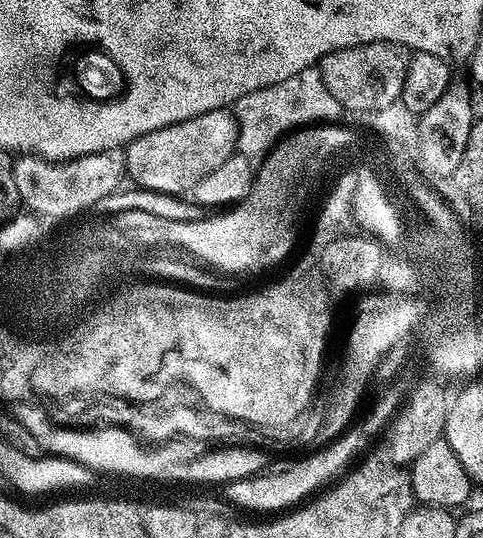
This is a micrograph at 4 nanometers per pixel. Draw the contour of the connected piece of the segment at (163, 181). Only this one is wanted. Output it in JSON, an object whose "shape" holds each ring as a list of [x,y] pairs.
{"shape":[[[232,110],[208,111],[199,117],[172,123],[131,140],[124,148],[125,170],[130,180],[134,179],[139,186],[149,191],[158,191],[161,195],[181,195],[184,191],[185,194],[192,192],[193,187],[203,181],[207,173],[211,173],[211,169],[219,169],[219,165],[223,165],[223,161],[230,159],[237,150],[237,120]]]}

